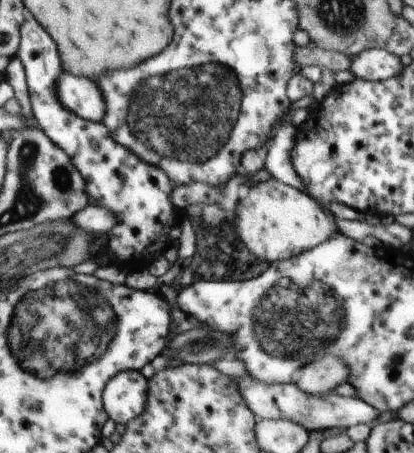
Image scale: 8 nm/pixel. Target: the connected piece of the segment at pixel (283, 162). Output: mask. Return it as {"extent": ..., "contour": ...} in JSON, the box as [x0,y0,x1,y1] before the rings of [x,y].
{"extent":[263,115,307,192],"contour":[[[289,115],[283,117],[282,120],[277,135],[263,150],[264,167],[277,181],[282,181],[299,191],[307,192],[305,185],[301,183],[301,177],[293,169],[291,157],[289,157],[293,143],[295,143],[294,135],[297,127],[291,123]]]}

